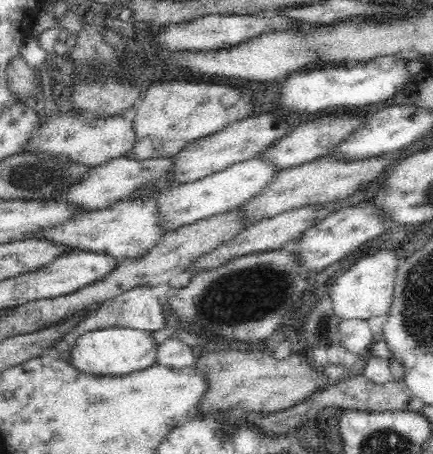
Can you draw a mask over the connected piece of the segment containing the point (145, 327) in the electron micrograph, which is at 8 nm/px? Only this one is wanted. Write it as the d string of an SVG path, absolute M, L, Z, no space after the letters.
M140 285L133 288L132 291L126 291L120 296L108 299L101 304L90 308L88 318L84 318L74 330L66 336L66 342L70 346L74 346L76 340L92 330L103 330L106 328L132 328L138 331L157 331L165 328L166 322L164 320L164 314L162 313L162 306L158 299L150 291L151 287L148 285Z

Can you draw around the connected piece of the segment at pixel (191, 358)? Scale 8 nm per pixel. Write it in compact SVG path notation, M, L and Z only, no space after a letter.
M171 337L157 346L157 349L155 364L175 371L191 368L197 356L195 348Z

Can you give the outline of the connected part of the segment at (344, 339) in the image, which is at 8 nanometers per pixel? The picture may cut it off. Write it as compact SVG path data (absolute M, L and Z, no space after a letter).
M341 320L339 324L340 344L350 354L351 359L363 352L369 352L370 344L374 342L373 332L364 320Z

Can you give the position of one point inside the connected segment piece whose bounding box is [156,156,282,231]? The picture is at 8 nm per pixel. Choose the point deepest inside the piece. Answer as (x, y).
(221, 192)

